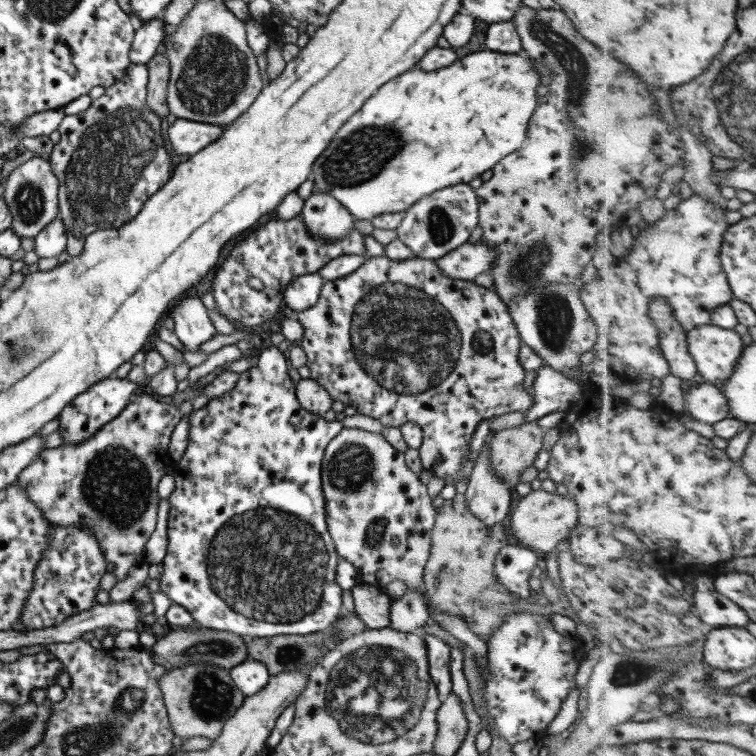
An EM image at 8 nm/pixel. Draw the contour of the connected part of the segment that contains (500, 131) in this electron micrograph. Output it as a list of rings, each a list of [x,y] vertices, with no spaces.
[[[485,49],[467,54],[461,60],[457,60],[445,68],[423,71],[423,69],[414,66],[399,76],[388,80],[337,129],[325,150],[313,161],[310,174],[314,184],[314,192],[330,194],[354,219],[371,221],[375,216],[380,216],[383,213],[405,212],[411,204],[432,192],[441,190],[443,187],[468,183],[472,178],[483,174],[485,170],[492,170],[495,163],[499,162],[505,155],[516,151],[527,138],[525,133],[527,133],[529,118],[533,115],[537,106],[537,99],[539,99],[536,94],[536,86],[540,84],[540,76],[533,67],[532,59],[529,56],[527,58],[521,57],[518,52],[513,54]]]

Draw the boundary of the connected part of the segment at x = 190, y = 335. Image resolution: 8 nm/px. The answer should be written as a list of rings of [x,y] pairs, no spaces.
[[[183,296],[168,314],[173,320],[173,332],[187,353],[197,353],[199,346],[216,333],[207,309],[195,296]]]

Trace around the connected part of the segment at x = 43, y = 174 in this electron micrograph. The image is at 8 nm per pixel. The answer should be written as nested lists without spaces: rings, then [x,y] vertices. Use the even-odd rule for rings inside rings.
[[[44,156],[30,157],[7,174],[2,198],[10,213],[10,230],[19,239],[33,239],[58,216],[57,188],[59,181],[51,171],[47,157]]]

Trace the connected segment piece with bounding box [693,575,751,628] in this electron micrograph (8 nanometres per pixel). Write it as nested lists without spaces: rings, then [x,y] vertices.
[[[699,576],[695,588],[695,609],[706,627],[745,627],[751,621],[744,608],[717,591],[715,576]]]

